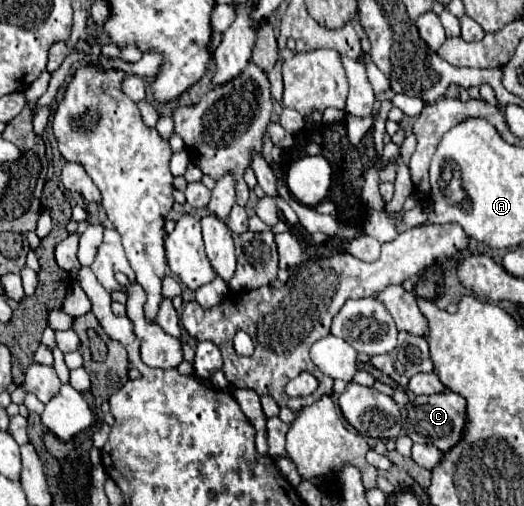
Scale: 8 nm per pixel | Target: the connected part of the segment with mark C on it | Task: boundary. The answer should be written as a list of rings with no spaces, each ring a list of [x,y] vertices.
[[[443,391],[437,395],[421,395],[407,403],[405,431],[415,443],[429,443],[441,451],[449,451],[461,437],[465,425],[465,399],[453,391]]]

